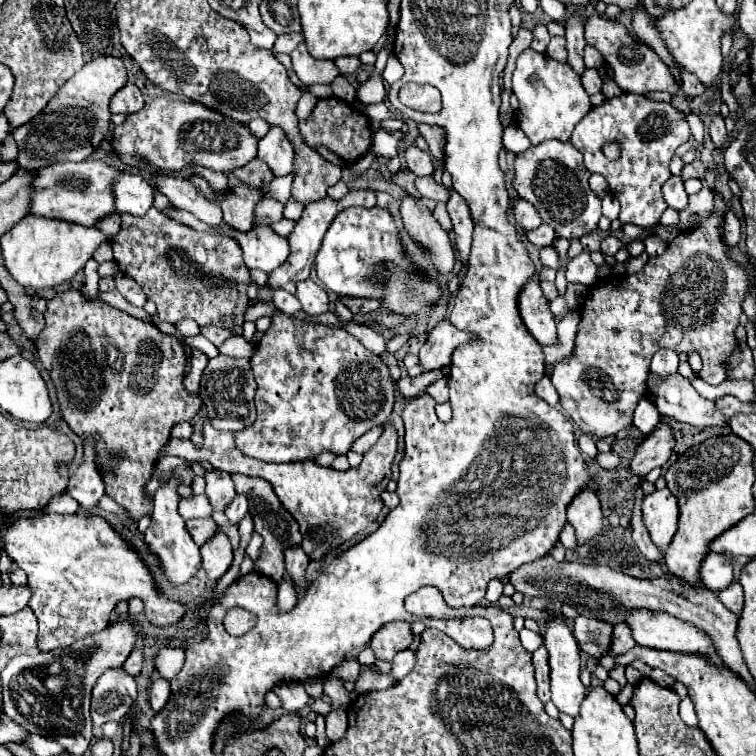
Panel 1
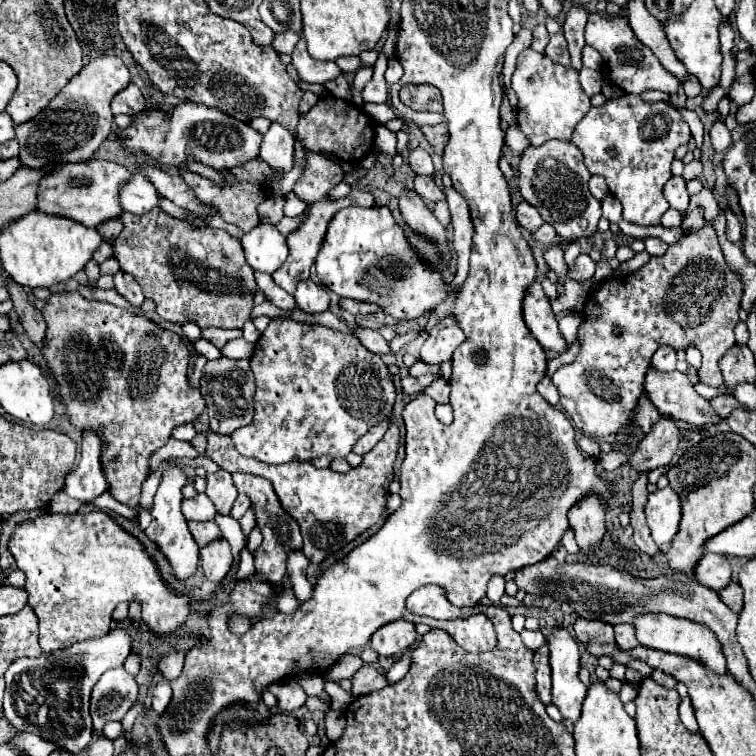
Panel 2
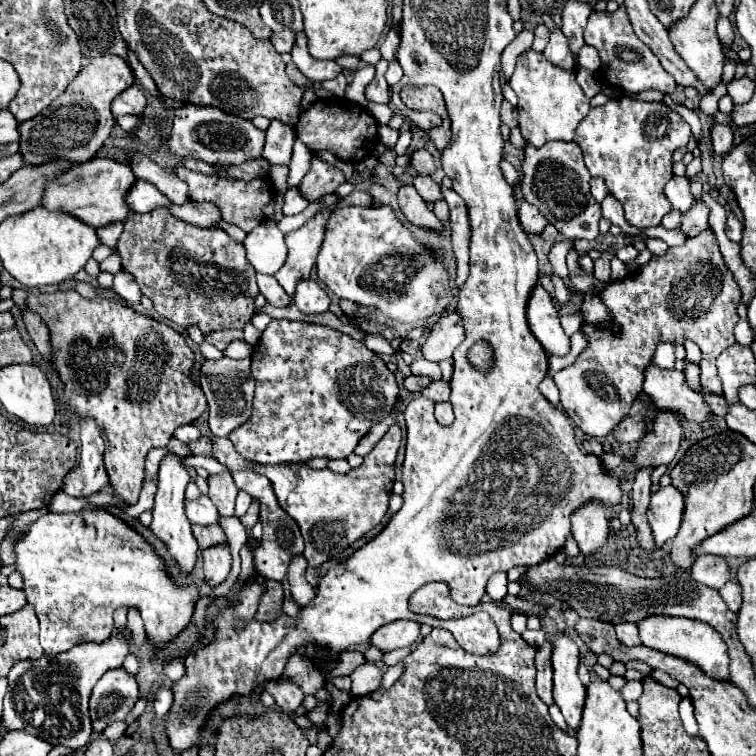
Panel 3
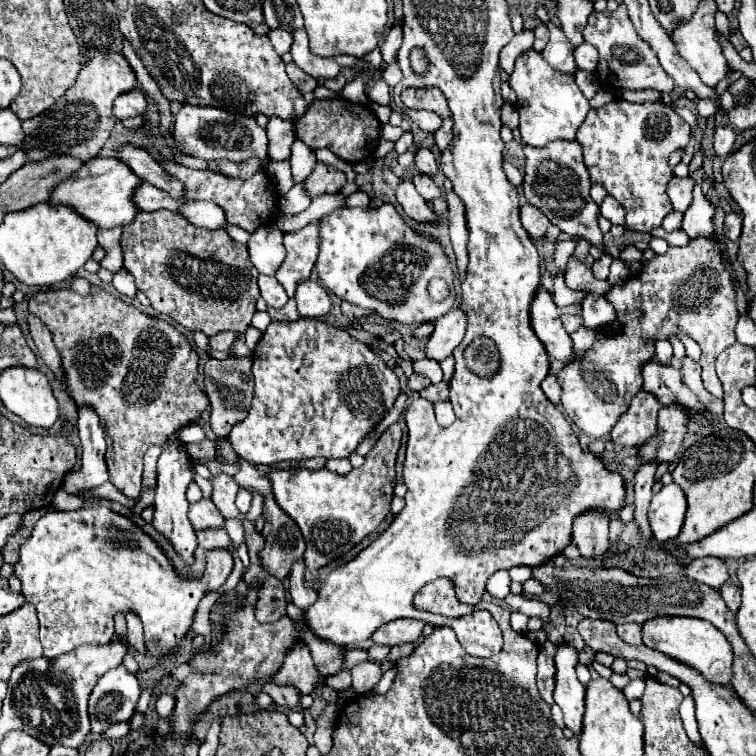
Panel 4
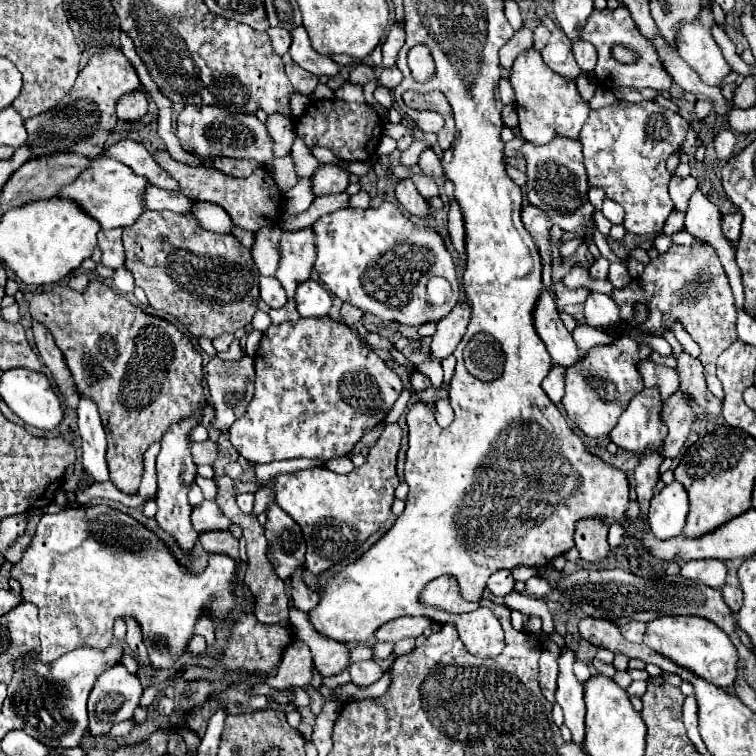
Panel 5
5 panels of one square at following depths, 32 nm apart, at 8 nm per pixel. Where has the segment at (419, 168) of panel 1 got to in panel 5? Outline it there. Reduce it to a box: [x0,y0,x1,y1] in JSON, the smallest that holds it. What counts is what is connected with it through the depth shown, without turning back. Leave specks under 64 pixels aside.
[420,150,446,180]

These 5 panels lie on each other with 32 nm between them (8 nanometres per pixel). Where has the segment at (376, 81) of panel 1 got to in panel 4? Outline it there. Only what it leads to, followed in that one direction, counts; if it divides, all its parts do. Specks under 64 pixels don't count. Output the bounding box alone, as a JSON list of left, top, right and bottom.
[370,78,392,106]

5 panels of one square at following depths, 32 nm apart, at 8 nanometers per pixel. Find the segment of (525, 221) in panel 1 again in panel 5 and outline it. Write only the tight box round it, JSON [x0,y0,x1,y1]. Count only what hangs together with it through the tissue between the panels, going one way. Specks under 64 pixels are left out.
[522,204,552,286]

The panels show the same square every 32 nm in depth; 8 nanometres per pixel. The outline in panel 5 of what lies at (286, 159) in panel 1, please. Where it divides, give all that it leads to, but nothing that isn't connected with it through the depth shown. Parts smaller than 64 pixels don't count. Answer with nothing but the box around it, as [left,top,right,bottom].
[266,114,296,156]

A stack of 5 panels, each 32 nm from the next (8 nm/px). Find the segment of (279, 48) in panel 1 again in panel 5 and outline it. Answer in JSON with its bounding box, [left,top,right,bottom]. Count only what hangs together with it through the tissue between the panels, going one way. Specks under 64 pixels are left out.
[268,28,290,54]

